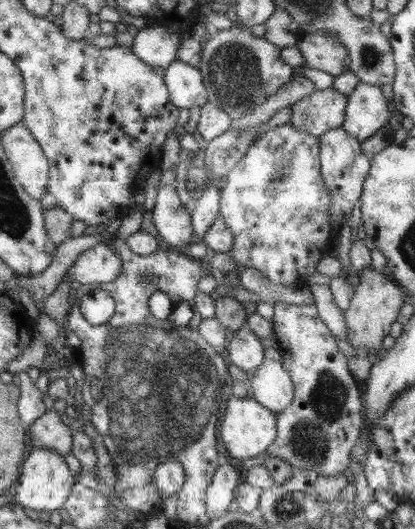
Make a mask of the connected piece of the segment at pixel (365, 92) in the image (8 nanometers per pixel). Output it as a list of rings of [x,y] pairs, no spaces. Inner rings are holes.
[[[361,82],[349,96],[342,127],[360,142],[365,141],[391,119],[391,108],[381,87]]]

